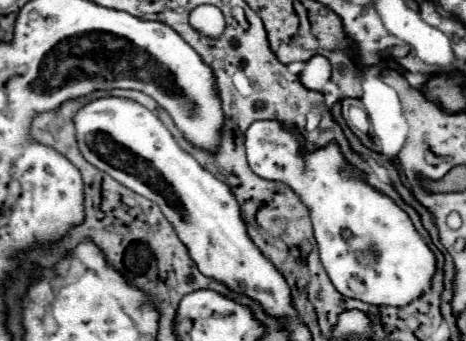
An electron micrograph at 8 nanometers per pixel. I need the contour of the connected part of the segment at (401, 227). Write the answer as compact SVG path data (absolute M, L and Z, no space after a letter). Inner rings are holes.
M254 121L248 129L248 163L262 179L282 181L290 185L310 209L314 237L320 249L320 261L332 285L350 299L360 299L370 305L408 305L430 289L430 279L436 271L436 259L424 239L414 229L410 217L386 195L364 181L364 175L340 175L338 167L344 157L336 143L318 149L314 155L300 155L302 137L286 131L278 121Z

